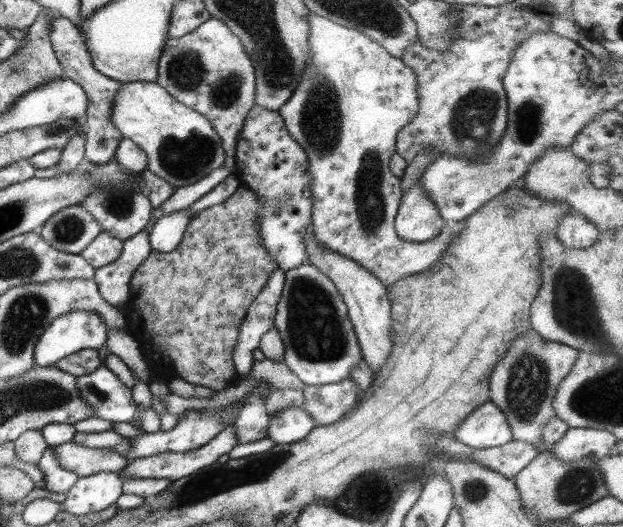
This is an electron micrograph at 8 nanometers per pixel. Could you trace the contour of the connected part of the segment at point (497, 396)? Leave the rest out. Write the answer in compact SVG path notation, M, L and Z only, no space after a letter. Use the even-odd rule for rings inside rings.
M529 328L525 334L519 334L511 342L504 357L496 363L488 378L489 401L498 406L505 415L509 428L511 428L511 441L521 440L533 445L541 438L542 426L551 418L555 418L555 411L553 411L551 402L553 402L553 397L558 390L559 382L563 380L564 376L567 376L575 364L577 353L577 349L572 349L563 343L551 342L541 338L533 328Z

